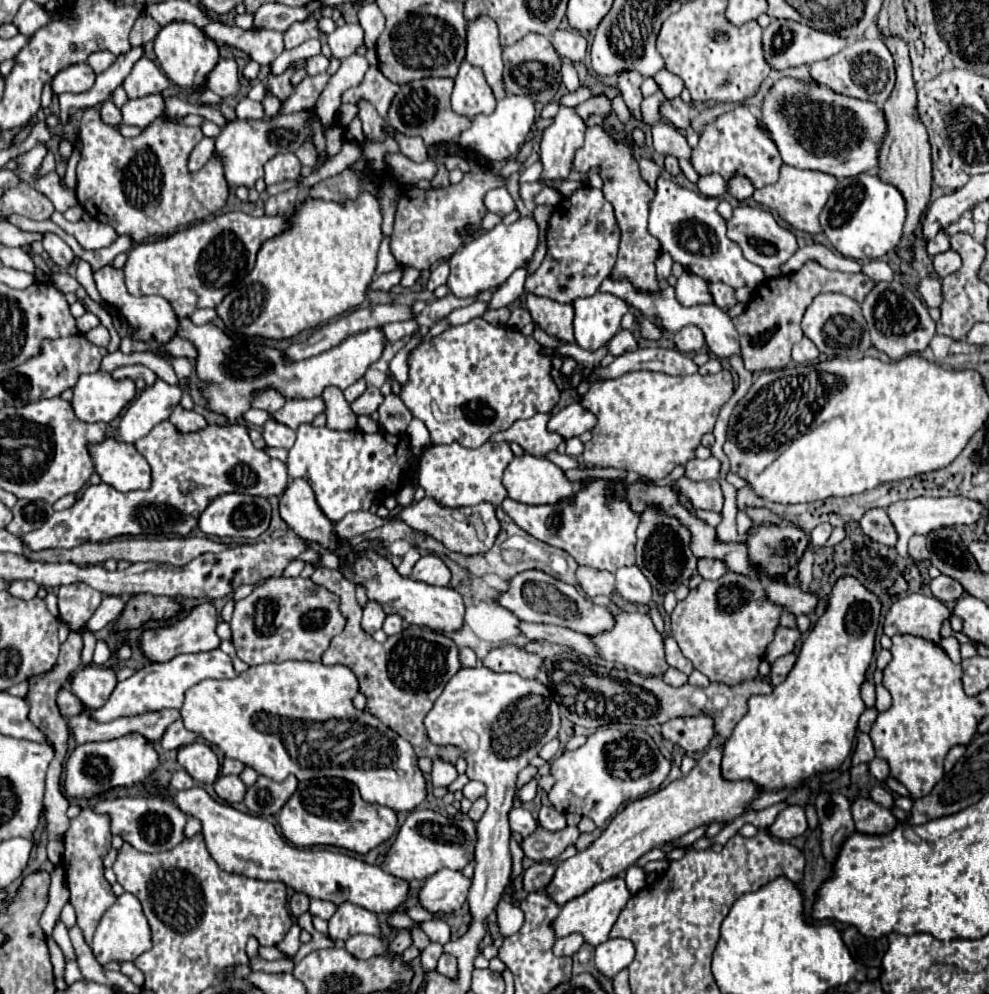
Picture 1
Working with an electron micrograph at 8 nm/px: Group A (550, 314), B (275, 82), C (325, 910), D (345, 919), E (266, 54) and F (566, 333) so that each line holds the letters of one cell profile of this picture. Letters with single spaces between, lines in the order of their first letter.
A F
B
C
D
E

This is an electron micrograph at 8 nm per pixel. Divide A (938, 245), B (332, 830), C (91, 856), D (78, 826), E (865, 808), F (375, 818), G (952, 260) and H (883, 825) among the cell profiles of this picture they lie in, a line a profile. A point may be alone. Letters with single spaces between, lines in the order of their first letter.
A
B F
C D
E H
G

